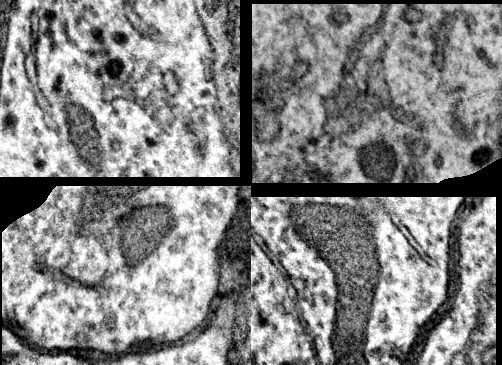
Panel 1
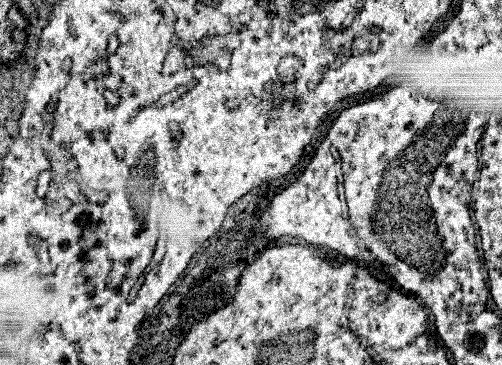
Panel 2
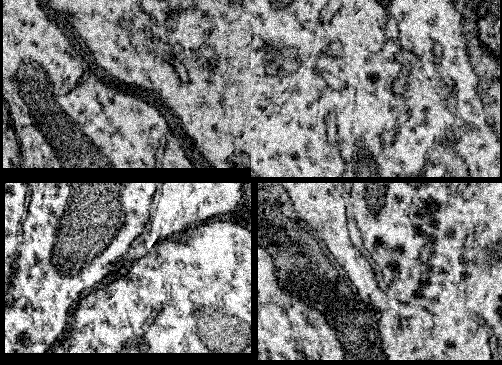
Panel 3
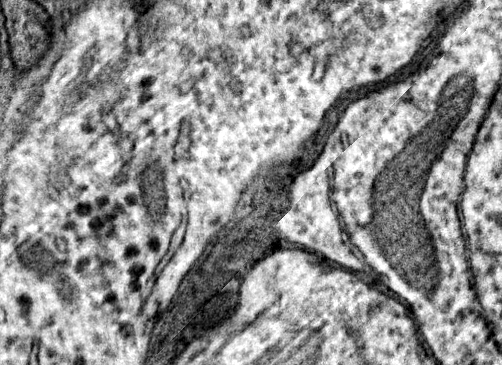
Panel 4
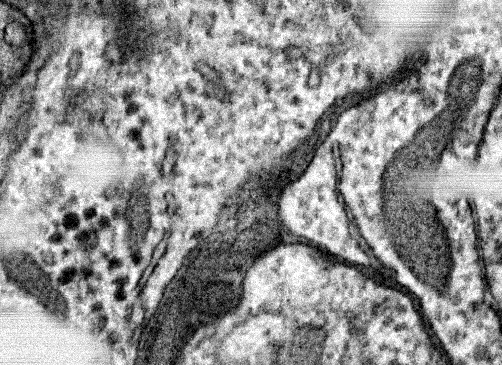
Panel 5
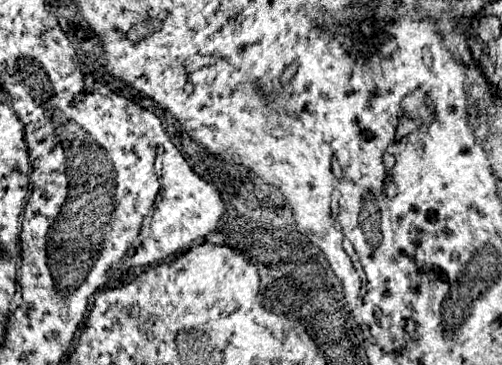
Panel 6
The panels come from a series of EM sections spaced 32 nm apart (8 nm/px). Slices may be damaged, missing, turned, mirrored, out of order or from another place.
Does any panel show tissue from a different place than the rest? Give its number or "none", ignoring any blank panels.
none

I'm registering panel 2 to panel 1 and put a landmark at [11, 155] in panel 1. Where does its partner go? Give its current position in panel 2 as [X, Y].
[216, 194]

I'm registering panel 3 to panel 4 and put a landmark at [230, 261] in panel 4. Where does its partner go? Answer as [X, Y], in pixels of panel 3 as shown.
[301, 258]

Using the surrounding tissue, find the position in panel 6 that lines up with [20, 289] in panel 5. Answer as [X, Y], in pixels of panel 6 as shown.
[488, 290]

